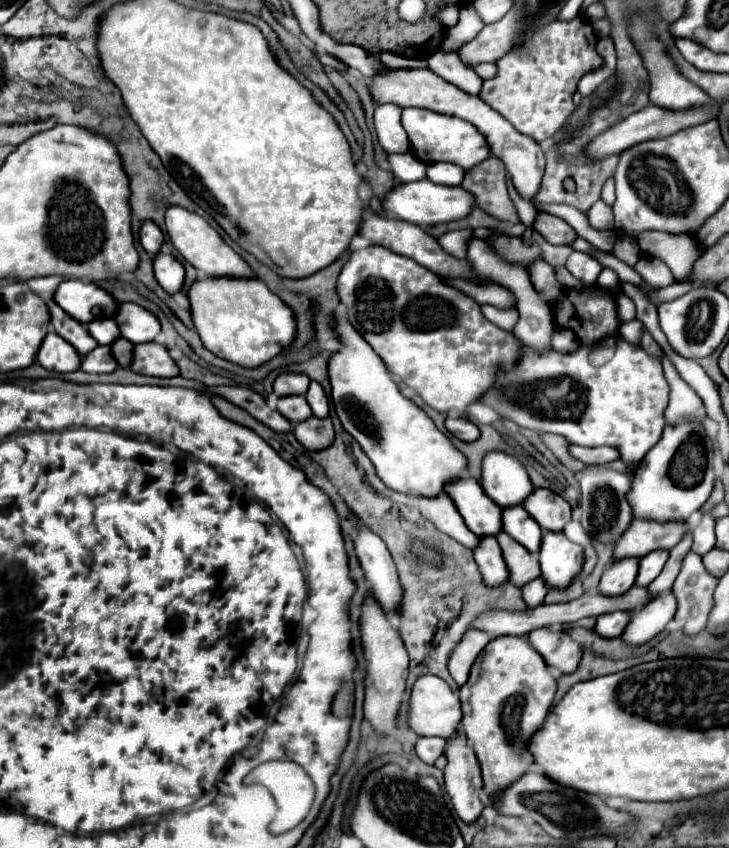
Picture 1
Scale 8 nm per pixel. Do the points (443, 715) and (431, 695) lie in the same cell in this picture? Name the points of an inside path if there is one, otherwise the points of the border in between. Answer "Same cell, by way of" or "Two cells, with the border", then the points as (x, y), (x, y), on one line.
Same cell, by way of (434, 709)

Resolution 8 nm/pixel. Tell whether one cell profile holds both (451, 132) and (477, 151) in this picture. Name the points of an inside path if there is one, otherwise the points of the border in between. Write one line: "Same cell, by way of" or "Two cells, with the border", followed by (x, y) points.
Same cell, by way of (459, 155)

